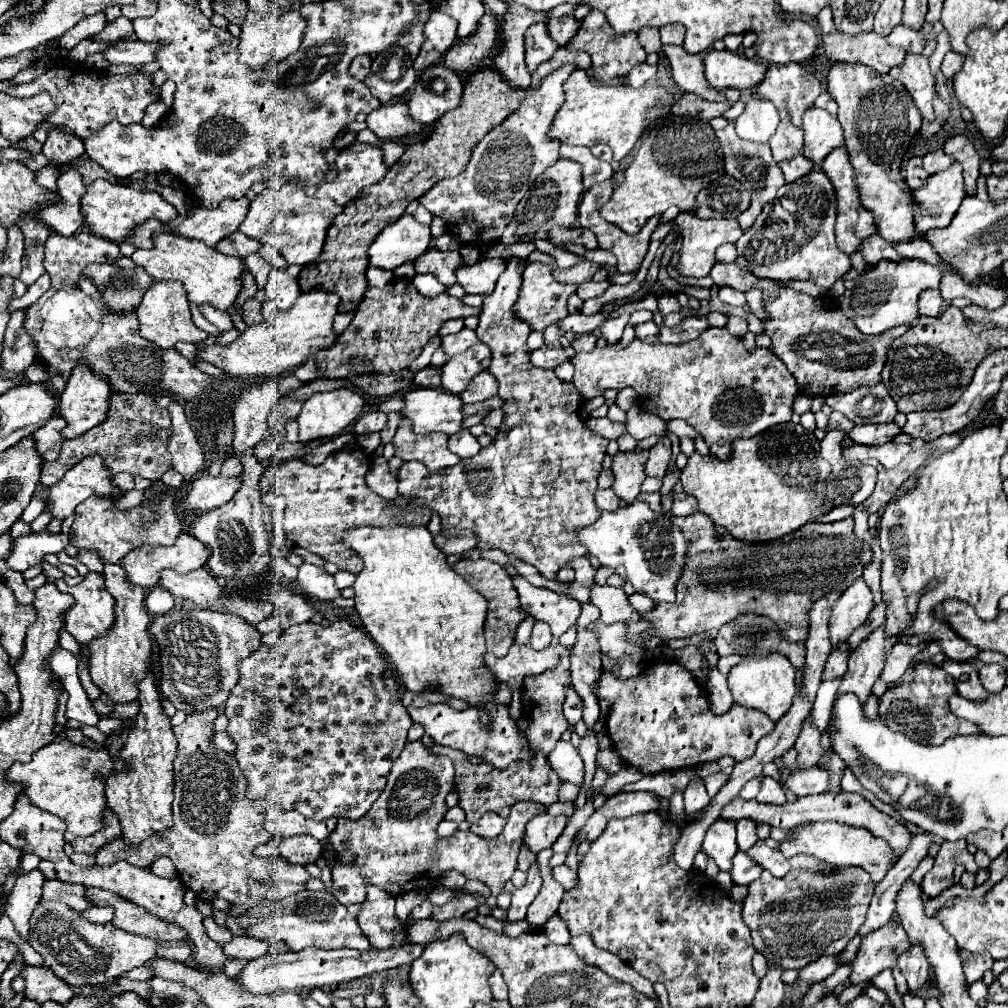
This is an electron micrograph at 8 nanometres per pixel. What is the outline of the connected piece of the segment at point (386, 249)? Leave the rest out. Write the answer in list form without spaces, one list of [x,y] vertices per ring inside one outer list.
[[[402,214],[396,222],[388,224],[378,234],[378,238],[372,242],[372,246],[370,246],[370,264],[380,266],[384,270],[396,270],[406,260],[416,260],[418,256],[422,256],[422,252],[428,250],[430,240],[432,240],[432,234],[430,234],[428,224],[418,222],[412,214]]]

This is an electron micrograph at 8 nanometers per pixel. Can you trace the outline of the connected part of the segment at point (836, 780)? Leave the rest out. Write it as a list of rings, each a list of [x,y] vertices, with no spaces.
[[[834,754],[830,760],[828,760],[828,764],[824,766],[824,770],[828,770],[830,772],[830,780],[832,780],[832,790],[834,792],[838,792],[838,788],[840,788],[840,778],[842,778],[842,774],[844,774],[844,770],[846,770],[846,764]]]

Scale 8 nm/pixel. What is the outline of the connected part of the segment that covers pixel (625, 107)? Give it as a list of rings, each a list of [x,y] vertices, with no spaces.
[[[574,70],[564,84],[566,102],[556,112],[556,118],[550,128],[550,138],[558,138],[560,142],[570,142],[578,146],[594,146],[604,142],[612,148],[614,160],[622,160],[630,150],[634,150],[642,132],[658,118],[670,114],[670,106],[674,102],[674,94],[656,84],[648,82],[640,88],[628,88],[624,84],[608,86],[588,74],[588,70]]]

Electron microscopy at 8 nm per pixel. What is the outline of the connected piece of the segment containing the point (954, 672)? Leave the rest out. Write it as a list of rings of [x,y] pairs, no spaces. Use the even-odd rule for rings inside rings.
[[[946,660],[942,664],[942,670],[954,678],[956,690],[960,696],[970,698],[970,700],[984,700],[988,696],[988,692],[984,690],[984,686],[978,680],[978,670],[972,662],[968,664],[968,662]]]

